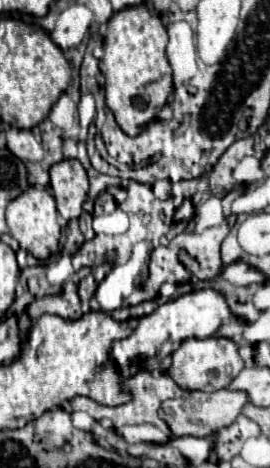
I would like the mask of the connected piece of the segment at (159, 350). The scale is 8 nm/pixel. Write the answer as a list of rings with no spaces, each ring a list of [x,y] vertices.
[[[213,289],[191,291],[173,301],[167,301],[159,305],[157,309],[153,309],[153,313],[141,317],[135,331],[129,337],[115,341],[115,345],[111,345],[111,359],[117,363],[115,369],[119,369],[119,375],[123,379],[135,377],[139,369],[151,369],[151,371],[161,369],[161,361],[167,355],[171,355],[181,345],[181,341],[191,339],[191,337],[207,339],[229,317],[231,317],[231,311],[223,295]]]

